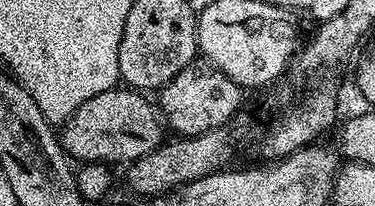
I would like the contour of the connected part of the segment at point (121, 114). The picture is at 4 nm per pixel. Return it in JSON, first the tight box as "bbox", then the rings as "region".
{"bbox":[61,88,165,164],"region":[[[116,88],[101,92],[101,96],[93,96],[93,100],[85,100],[73,112],[73,116],[62,123],[61,141],[64,150],[72,159],[80,158],[80,163],[106,162],[130,164],[141,156],[153,152],[165,141],[165,123],[152,99],[140,91],[130,88]]]}

